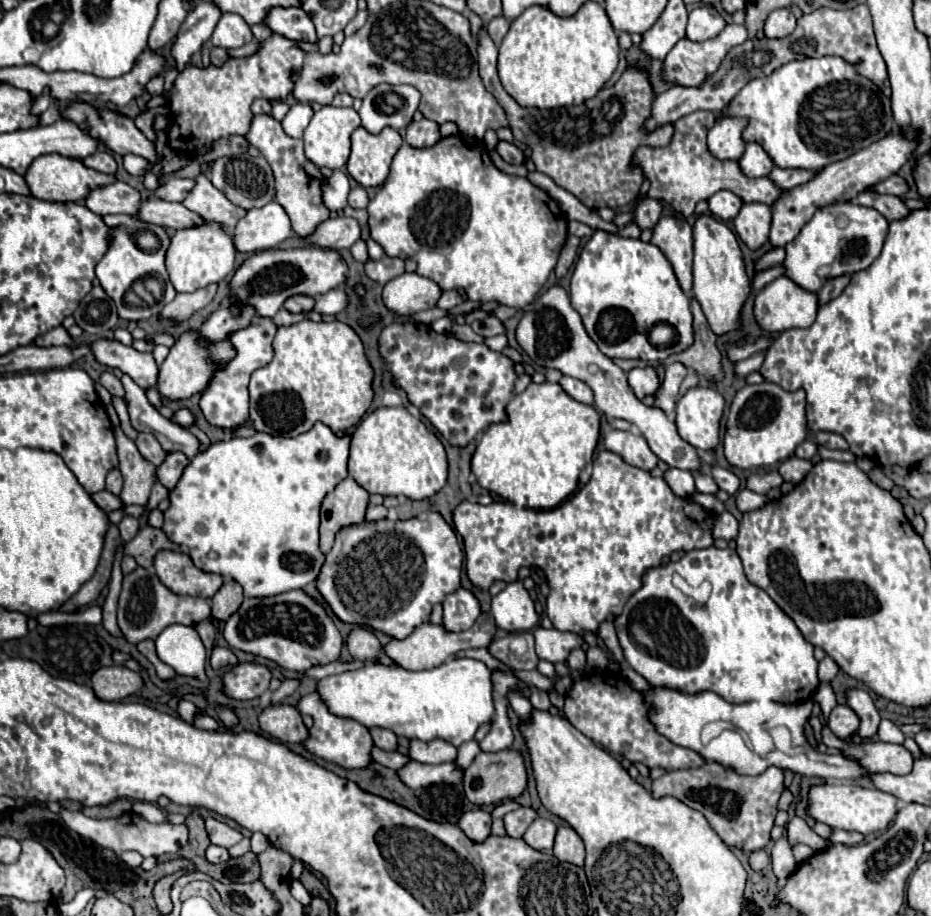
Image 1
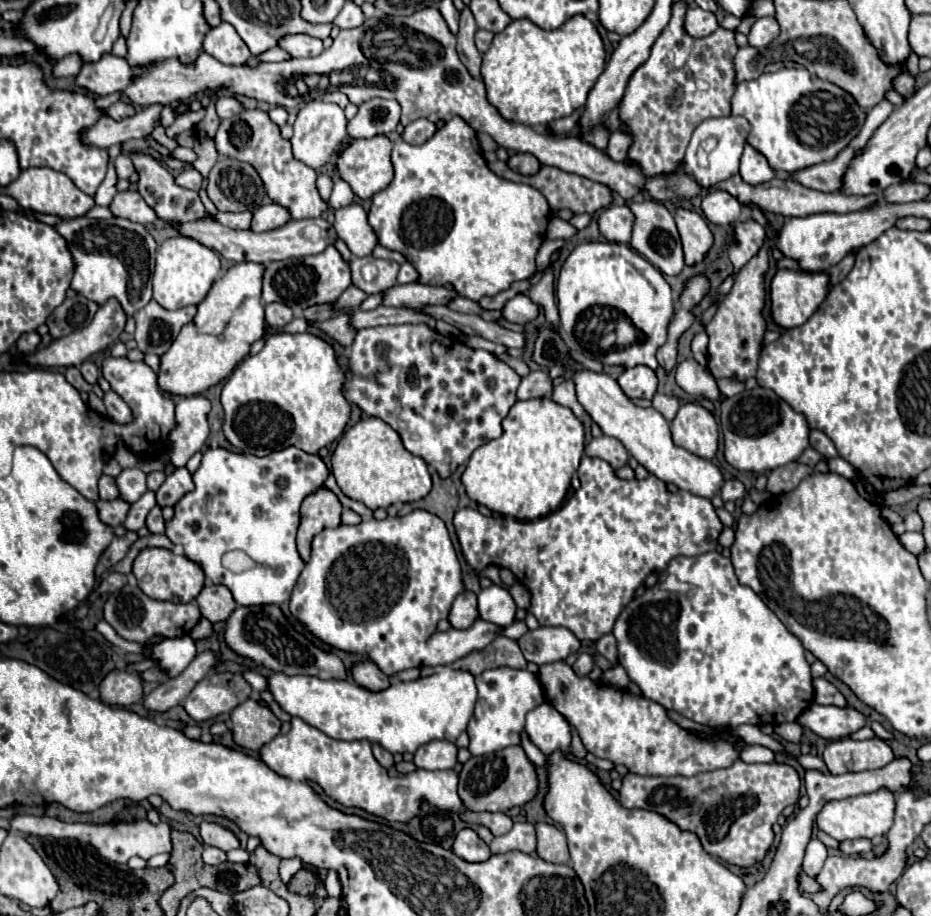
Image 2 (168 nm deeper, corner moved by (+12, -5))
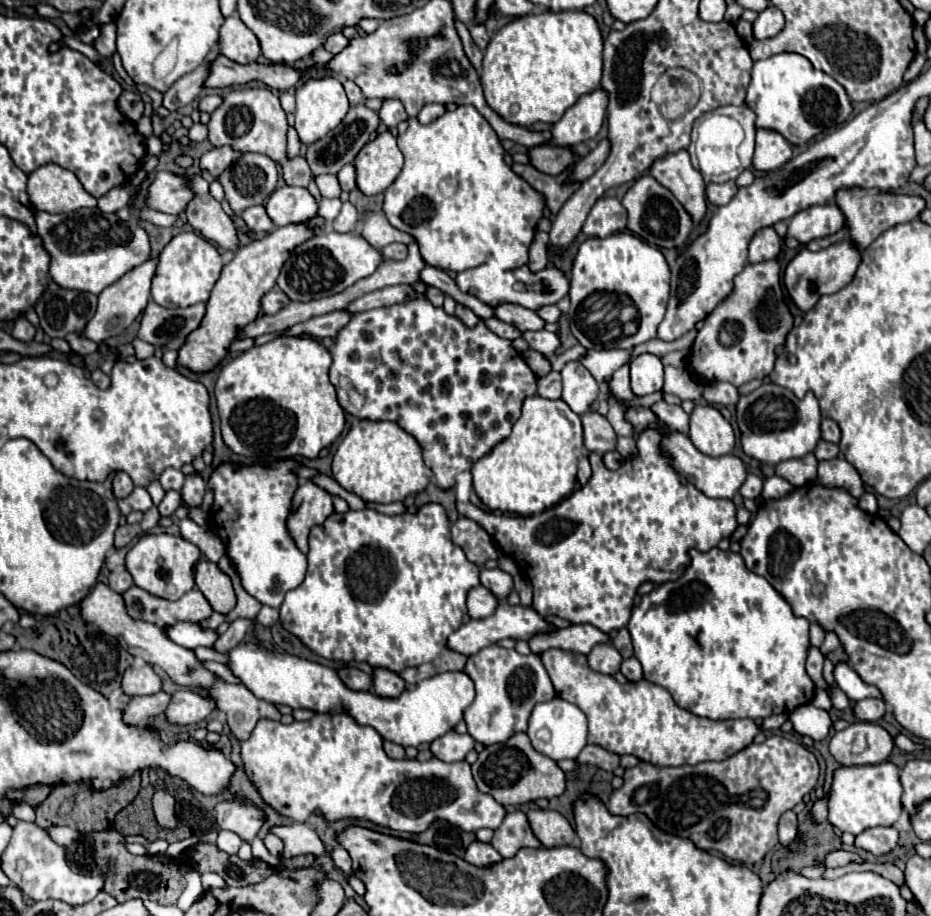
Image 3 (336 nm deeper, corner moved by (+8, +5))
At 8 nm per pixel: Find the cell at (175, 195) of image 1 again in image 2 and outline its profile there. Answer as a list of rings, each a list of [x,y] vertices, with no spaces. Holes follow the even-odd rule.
[[[194,168],[184,170],[182,174],[176,176],[176,184],[182,186],[182,188],[186,188],[186,190],[198,190],[202,186],[202,180],[204,180],[202,174],[198,170],[194,170]]]

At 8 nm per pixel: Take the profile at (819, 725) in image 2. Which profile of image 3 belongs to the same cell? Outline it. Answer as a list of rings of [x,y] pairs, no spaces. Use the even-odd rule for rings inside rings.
[[[864,698],[864,700],[854,704],[854,712],[856,712],[858,720],[876,722],[876,720],[880,720],[884,716],[886,702],[882,698]]]

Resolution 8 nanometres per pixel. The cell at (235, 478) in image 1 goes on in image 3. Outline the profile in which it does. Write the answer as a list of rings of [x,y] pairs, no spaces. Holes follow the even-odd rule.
[[[294,460],[276,462],[270,468],[238,466],[238,470],[234,470],[234,466],[230,466],[230,464],[224,464],[224,466],[216,468],[208,480],[208,488],[214,490],[214,504],[212,504],[210,516],[208,516],[210,530],[228,548],[228,556],[236,564],[236,570],[242,578],[244,590],[250,596],[254,596],[260,604],[268,604],[274,608],[278,608],[282,604],[284,594],[288,590],[302,584],[304,574],[306,574],[306,556],[296,548],[296,544],[292,544],[292,538],[288,536],[288,530],[284,524],[284,516],[288,516],[288,508],[292,506],[292,492],[296,492],[296,488],[298,488],[294,468],[298,468],[298,464]]]

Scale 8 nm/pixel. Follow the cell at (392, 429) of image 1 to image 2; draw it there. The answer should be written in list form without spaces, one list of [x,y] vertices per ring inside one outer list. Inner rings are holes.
[[[362,418],[348,428],[332,454],[332,474],[340,490],[370,510],[388,508],[394,502],[414,502],[424,498],[432,488],[432,478],[424,458],[410,454],[400,434],[380,418]]]

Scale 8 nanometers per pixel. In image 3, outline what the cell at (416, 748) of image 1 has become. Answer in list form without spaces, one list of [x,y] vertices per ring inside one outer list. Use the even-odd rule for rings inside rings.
[[[454,730],[446,732],[444,736],[432,742],[432,754],[444,762],[458,762],[464,760],[470,750],[474,750],[474,738],[470,734],[458,734]]]

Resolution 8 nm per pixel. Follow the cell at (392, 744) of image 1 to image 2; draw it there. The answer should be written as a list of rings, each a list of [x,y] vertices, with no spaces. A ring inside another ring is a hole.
[[[372,744],[372,752],[374,752],[374,758],[384,766],[384,768],[392,768],[392,764],[394,764],[394,758],[392,758],[392,754],[388,752],[388,750],[384,750],[380,744]]]

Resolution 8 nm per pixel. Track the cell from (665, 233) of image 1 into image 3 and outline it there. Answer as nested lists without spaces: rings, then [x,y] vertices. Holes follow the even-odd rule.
[[[642,174],[630,190],[622,198],[622,206],[628,212],[628,230],[640,236],[648,244],[656,244],[658,248],[676,248],[688,240],[692,230],[692,218],[684,210],[684,206],[674,198],[674,194],[658,184],[650,174]]]

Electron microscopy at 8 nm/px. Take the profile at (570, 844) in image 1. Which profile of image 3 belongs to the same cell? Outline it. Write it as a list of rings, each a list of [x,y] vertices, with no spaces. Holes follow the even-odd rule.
[[[534,808],[526,812],[526,818],[534,836],[540,840],[542,846],[554,848],[554,846],[568,846],[574,842],[576,836],[574,828],[560,812]]]

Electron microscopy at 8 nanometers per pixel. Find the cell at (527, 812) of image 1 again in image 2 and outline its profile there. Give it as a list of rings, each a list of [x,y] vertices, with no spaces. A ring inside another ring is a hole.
[[[292,718],[292,730],[288,734],[276,736],[272,742],[262,746],[260,758],[280,776],[286,776],[290,780],[300,780],[300,782],[306,782],[306,780],[318,782],[324,788],[324,792],[332,796],[334,800],[338,800],[340,804],[362,808],[390,822],[408,822],[410,818],[418,814],[420,800],[426,798],[432,806],[440,810],[462,812],[462,818],[466,822],[478,822],[490,828],[494,836],[502,836],[514,826],[512,818],[508,818],[504,812],[472,814],[470,810],[462,808],[462,802],[456,792],[458,776],[452,770],[428,772],[428,770],[418,768],[402,778],[390,778],[388,772],[372,756],[368,740],[346,742],[346,740],[328,738],[322,730],[308,726],[302,718]]]

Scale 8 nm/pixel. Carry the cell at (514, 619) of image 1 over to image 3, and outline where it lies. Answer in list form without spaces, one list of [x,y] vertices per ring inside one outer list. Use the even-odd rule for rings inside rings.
[[[482,568],[480,570],[480,582],[488,590],[492,590],[500,600],[506,598],[510,594],[510,590],[514,588],[512,576],[500,568]]]

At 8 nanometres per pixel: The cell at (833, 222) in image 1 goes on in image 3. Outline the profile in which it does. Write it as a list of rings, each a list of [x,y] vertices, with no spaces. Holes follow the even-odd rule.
[[[836,204],[812,206],[792,216],[788,222],[788,236],[796,238],[800,244],[808,244],[810,240],[836,232],[836,228],[840,228],[844,222],[844,214]]]

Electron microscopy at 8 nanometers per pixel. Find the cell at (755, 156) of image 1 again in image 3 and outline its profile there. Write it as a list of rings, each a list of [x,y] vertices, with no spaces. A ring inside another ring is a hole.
[[[760,128],[756,132],[756,152],[754,152],[754,168],[758,172],[770,172],[772,168],[780,168],[794,154],[794,146],[774,130]]]

